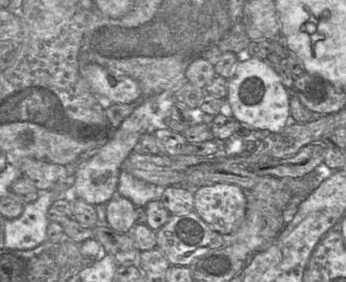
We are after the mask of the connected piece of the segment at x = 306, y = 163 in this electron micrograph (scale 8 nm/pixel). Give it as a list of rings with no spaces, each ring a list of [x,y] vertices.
[[[314,142],[291,157],[267,161],[264,164],[249,164],[246,170],[258,176],[300,178],[324,166],[324,158],[325,147],[320,142]]]

